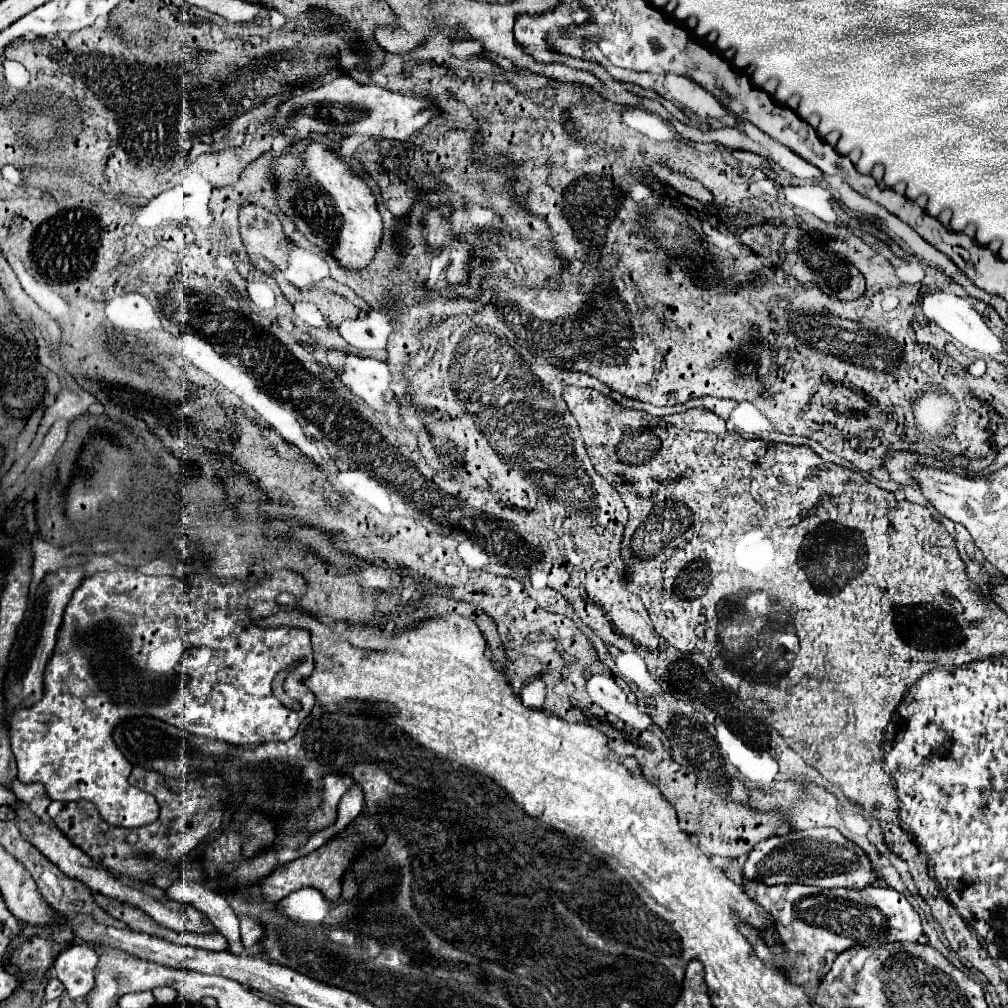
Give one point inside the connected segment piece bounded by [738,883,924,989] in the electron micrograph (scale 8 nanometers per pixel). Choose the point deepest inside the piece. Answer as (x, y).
(815, 925)

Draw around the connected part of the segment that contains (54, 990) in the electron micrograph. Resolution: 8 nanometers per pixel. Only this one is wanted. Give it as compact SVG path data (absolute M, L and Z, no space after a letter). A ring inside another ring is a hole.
M54 977L54 979L50 979L50 983L46 985L46 999L50 1001L50 999L56 999L56 997L60 997L60 995L64 995L64 983Z

